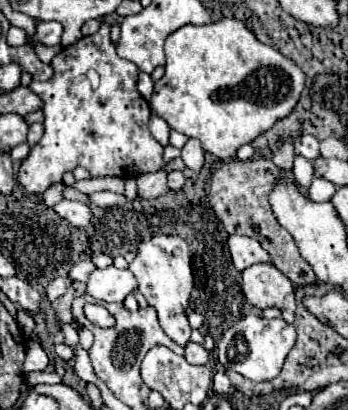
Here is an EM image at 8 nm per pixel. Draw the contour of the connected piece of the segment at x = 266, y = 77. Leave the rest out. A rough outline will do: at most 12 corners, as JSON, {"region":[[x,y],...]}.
{"region":[[242,20],[164,42],[150,108],[216,158],[300,102],[306,74]]}

